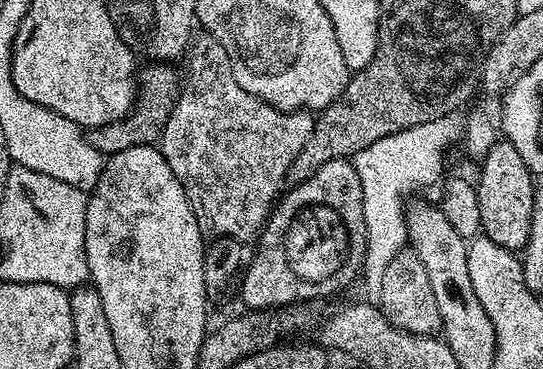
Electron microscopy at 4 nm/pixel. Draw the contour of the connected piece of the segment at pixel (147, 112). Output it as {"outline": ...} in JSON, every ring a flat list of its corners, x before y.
{"outline":[[167,61,158,65,147,65,137,75,137,94,135,105,123,119,113,121,109,125,90,128,86,132,89,145,100,151,103,156,110,157,121,153,121,149,133,149,137,145,150,147,158,144,163,137,163,130,169,121,169,113,173,113,175,101,181,90,181,75,174,71,172,64]]}

